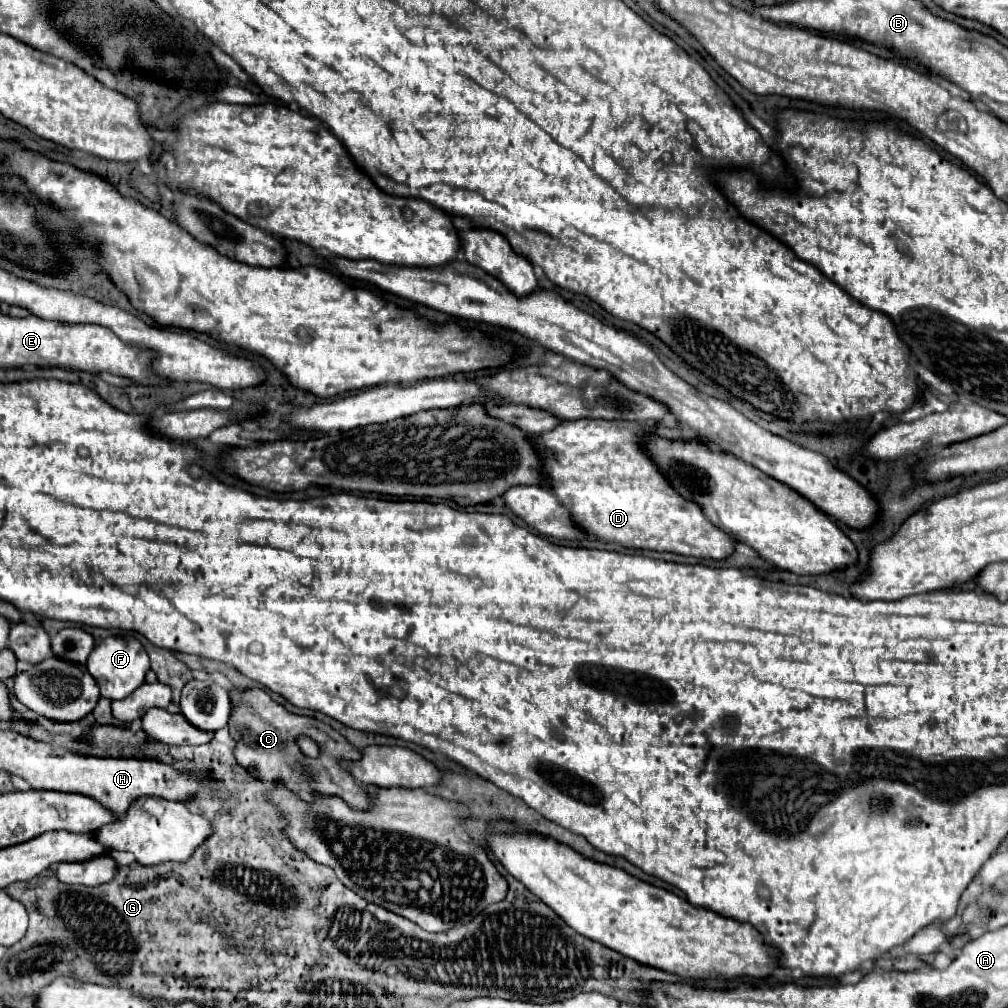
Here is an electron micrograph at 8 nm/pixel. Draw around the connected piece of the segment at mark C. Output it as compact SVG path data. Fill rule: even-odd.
M232 690L232 702L240 702L240 706L232 710L230 716L230 734L238 742L236 746L236 762L244 766L254 778L264 782L284 782L290 786L290 790L298 792L298 796L306 802L312 800L312 792L322 794L338 794L342 796L350 806L354 808L366 808L368 798L366 790L356 784L342 766L338 766L338 758L358 758L358 748L354 748L346 738L336 734L330 728L330 734L326 732L324 724L312 716L300 716L288 712L282 704L274 702L264 690L246 690L242 694L236 694ZM306 734L322 746L320 758L306 758L298 746L294 744L294 736Z

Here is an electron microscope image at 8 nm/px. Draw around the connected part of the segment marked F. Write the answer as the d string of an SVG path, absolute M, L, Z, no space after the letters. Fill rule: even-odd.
M112 636L94 648L94 654L90 654L86 668L98 682L100 694L104 698L122 700L128 694L132 694L138 686L144 684L144 676L150 670L150 660L148 660L146 650L134 636Z

